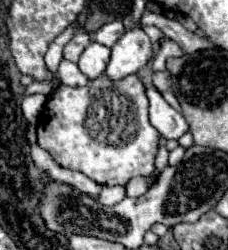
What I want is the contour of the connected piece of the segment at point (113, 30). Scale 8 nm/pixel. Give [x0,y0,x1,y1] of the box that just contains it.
[93,20,125,48]

